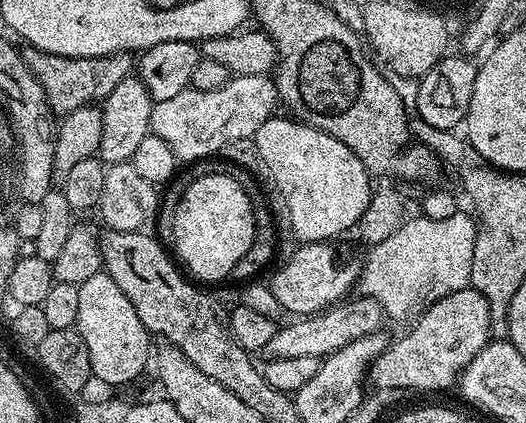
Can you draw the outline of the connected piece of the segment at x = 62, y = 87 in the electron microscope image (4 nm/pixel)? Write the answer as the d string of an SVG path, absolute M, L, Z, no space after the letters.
M29 47L23 56L31 75L35 75L43 87L49 108L57 115L71 113L93 102L104 102L105 97L111 95L111 91L115 91L122 79L131 73L131 57L127 53L110 57L60 57Z

